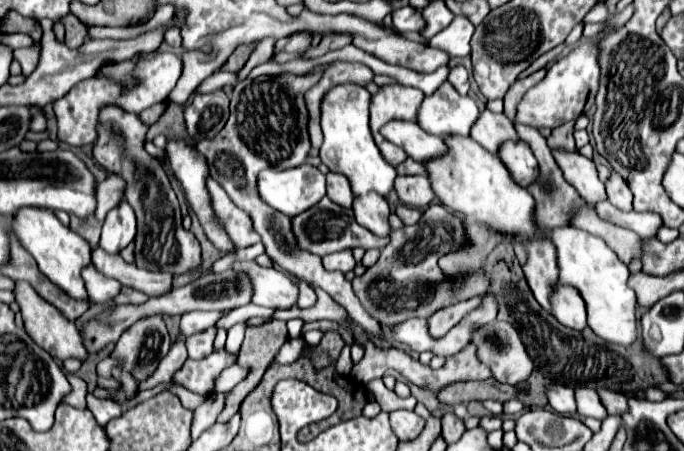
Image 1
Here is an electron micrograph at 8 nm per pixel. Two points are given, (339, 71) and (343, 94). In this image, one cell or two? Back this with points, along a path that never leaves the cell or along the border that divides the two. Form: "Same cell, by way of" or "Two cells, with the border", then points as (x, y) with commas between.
Two cells, with the border (319, 149), (322, 144), (320, 105), (322, 105), (323, 96), (331, 88), (339, 84), (353, 83), (365, 87)

